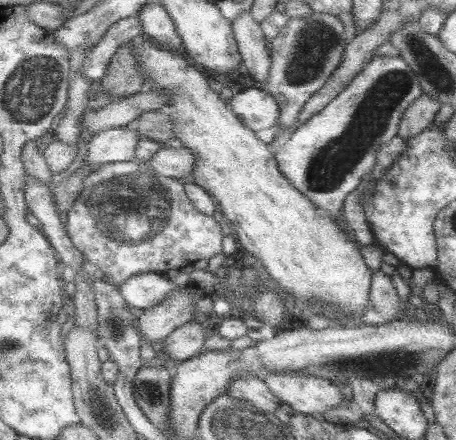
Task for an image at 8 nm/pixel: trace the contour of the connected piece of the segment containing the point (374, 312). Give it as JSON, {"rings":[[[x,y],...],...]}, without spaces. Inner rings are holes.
{"rings":[[[372,272],[370,294],[368,294],[370,310],[360,318],[364,326],[380,326],[386,322],[394,322],[402,318],[398,292],[392,284],[392,278],[382,272]]]}

